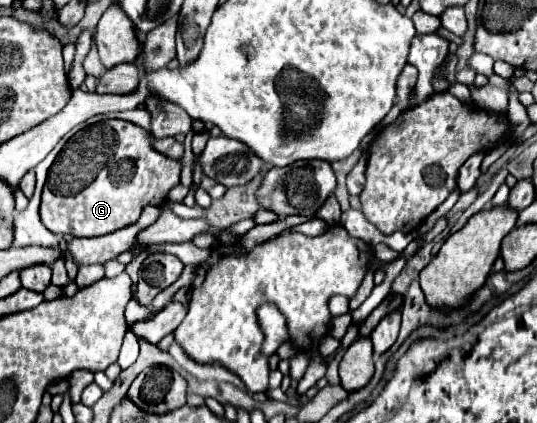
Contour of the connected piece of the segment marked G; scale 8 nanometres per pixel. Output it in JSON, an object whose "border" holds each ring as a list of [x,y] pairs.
{"border":[[[123,120],[97,122],[93,124],[91,130],[91,142],[87,128],[75,132],[69,140],[65,140],[63,150],[57,154],[53,166],[49,168],[49,176],[39,206],[41,222],[45,224],[47,230],[55,234],[63,236],[69,234],[75,238],[93,238],[115,232],[117,228],[125,228],[125,224],[133,224],[133,220],[137,220],[137,216],[145,206],[163,204],[167,200],[169,190],[179,184],[179,172],[181,164],[177,164],[177,160],[169,160],[167,156],[153,152],[151,136],[147,130],[137,128],[135,124],[125,124]]]}

